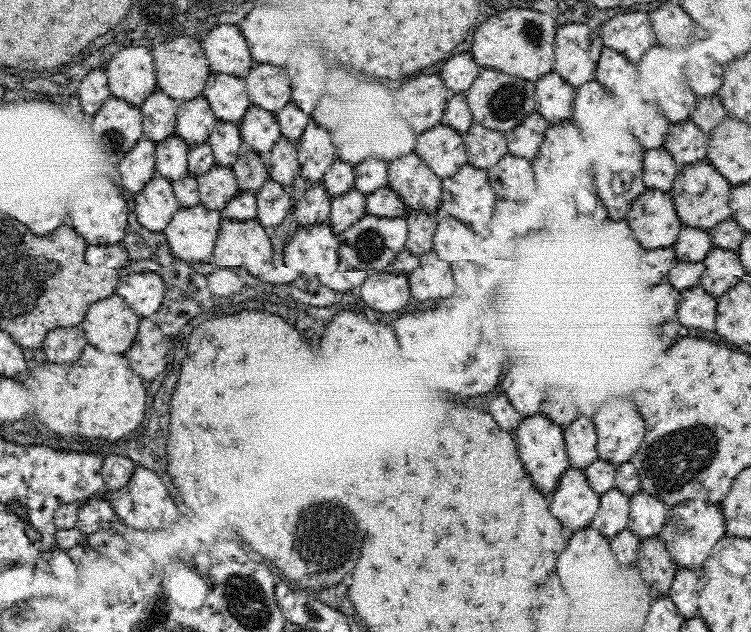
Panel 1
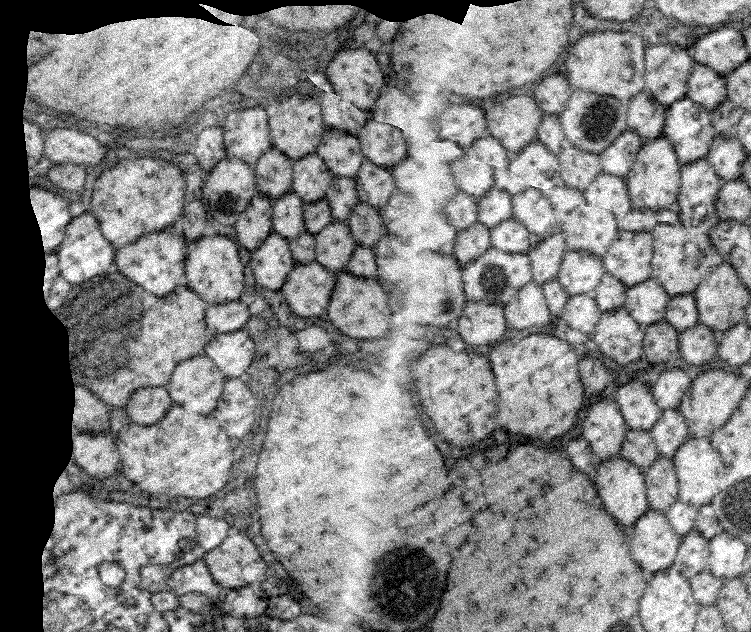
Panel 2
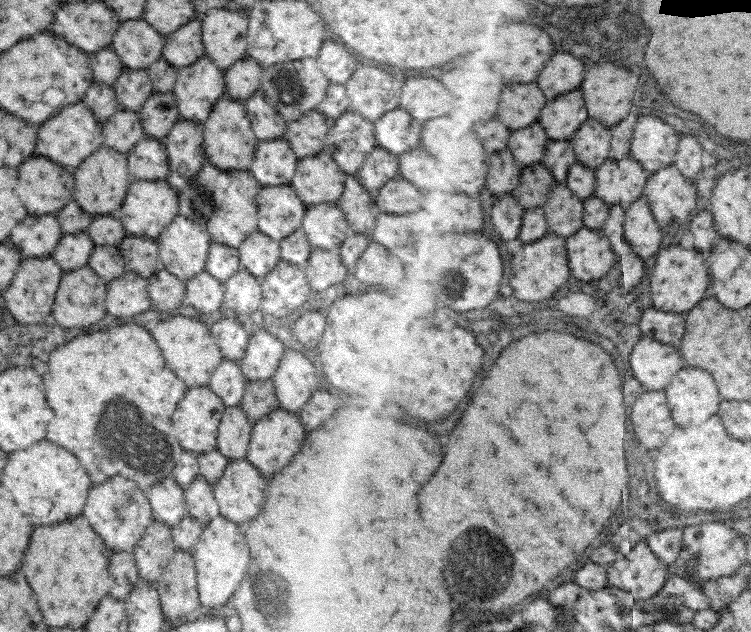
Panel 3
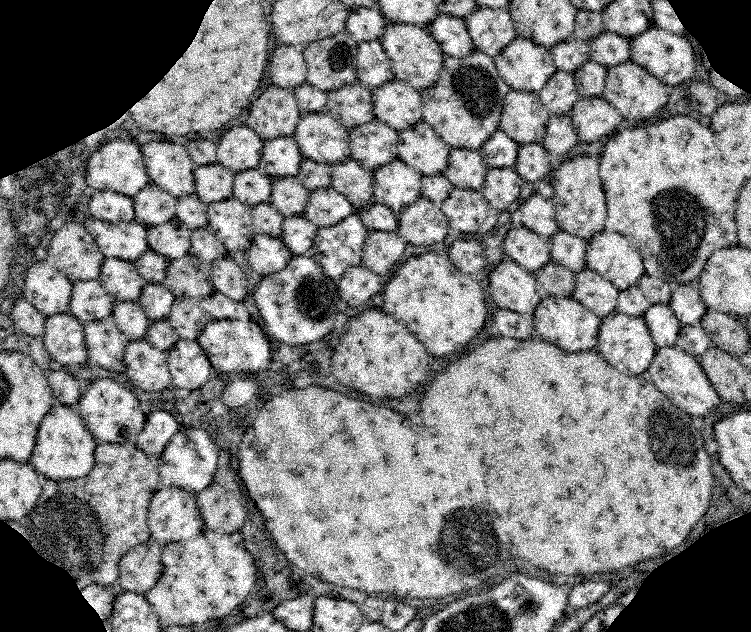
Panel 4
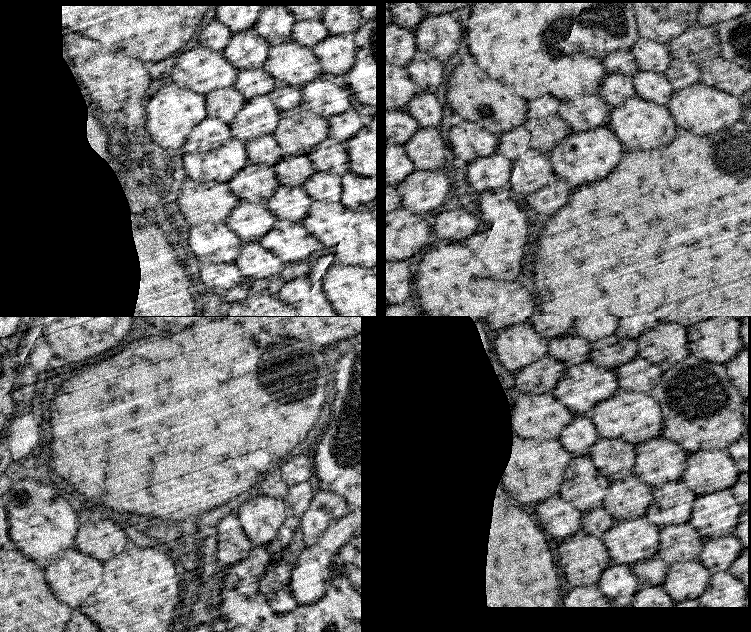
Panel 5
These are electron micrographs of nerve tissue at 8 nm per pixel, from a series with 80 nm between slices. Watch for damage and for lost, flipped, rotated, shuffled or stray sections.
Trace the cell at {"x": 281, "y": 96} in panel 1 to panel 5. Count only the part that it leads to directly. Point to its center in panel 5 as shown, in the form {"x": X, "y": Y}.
{"x": 224, "y": 103}

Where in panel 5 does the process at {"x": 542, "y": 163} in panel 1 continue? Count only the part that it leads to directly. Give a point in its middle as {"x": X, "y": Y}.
{"x": 635, "y": 416}

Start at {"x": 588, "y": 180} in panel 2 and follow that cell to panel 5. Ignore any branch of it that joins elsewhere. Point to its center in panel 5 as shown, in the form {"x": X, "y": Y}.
{"x": 631, "y": 497}

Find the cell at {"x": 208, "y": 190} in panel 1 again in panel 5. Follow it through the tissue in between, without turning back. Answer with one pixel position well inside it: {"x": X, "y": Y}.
{"x": 331, "y": 156}

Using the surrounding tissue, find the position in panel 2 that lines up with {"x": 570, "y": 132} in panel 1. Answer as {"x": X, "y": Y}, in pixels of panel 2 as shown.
{"x": 663, "y": 152}

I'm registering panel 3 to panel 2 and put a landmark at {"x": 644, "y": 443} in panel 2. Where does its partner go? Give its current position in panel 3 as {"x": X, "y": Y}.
{"x": 253, "y": 399}

